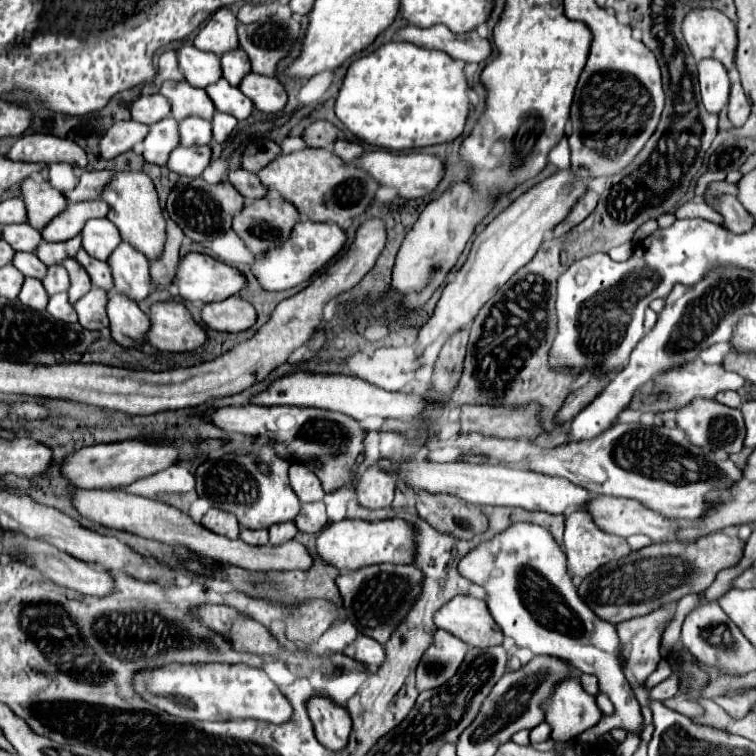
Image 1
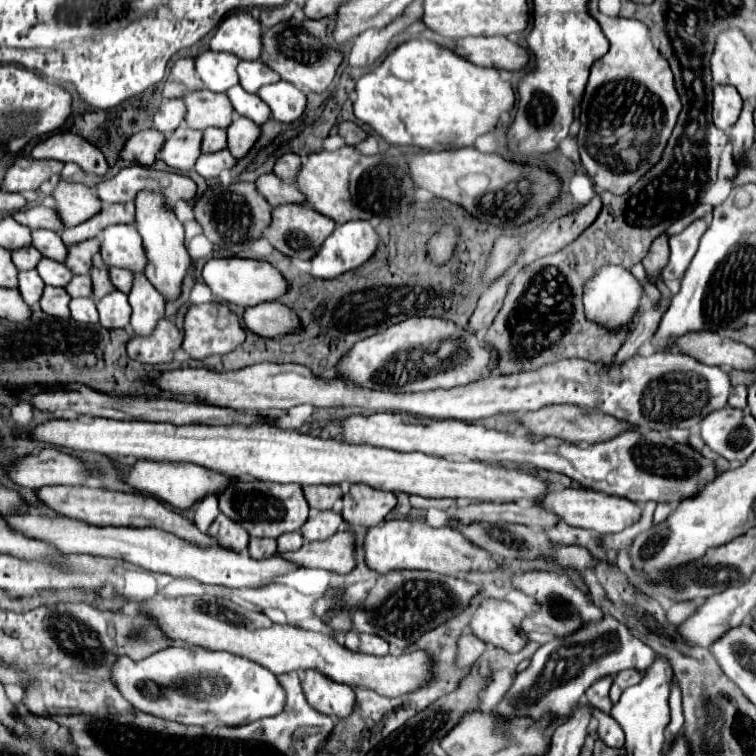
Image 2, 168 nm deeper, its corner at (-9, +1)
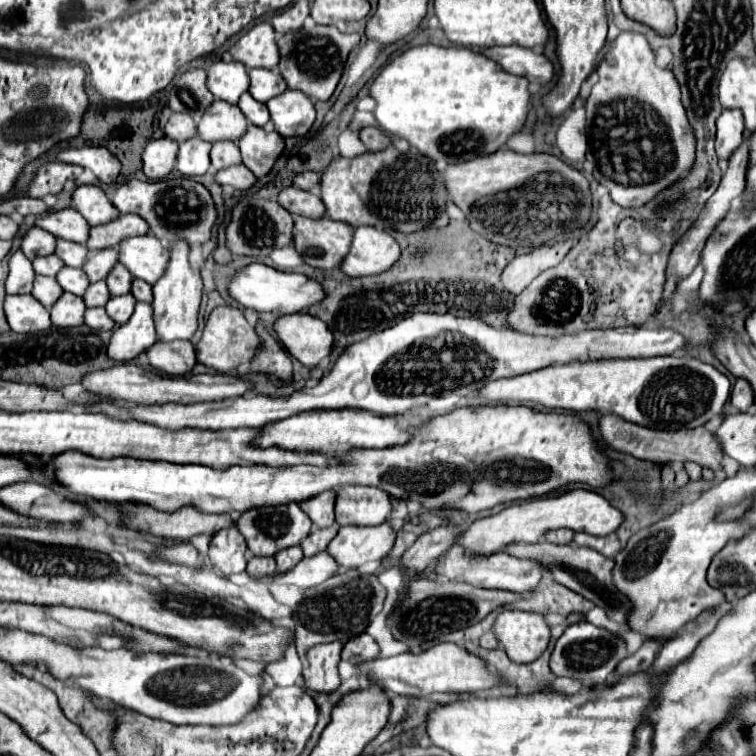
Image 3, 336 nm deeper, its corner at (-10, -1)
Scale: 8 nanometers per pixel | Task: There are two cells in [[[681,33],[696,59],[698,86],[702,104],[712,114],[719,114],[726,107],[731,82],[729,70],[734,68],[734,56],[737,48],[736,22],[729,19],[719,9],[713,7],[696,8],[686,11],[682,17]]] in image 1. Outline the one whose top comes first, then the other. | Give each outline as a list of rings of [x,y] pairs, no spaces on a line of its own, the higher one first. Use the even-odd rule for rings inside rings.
[[[709,7],[686,11],[681,33],[696,61],[712,57],[728,71],[734,68],[736,22],[721,10]]]
[[[712,57],[696,61],[696,66],[702,104],[710,113],[719,114],[726,107],[730,94],[729,72]]]

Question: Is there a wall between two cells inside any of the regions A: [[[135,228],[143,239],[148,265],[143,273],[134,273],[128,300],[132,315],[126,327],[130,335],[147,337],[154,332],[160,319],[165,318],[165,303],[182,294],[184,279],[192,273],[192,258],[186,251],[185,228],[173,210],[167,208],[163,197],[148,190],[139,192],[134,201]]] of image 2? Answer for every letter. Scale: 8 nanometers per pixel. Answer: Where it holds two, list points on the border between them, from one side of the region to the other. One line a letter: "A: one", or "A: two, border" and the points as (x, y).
A: two, border (143, 272), (143, 275), (165, 302)

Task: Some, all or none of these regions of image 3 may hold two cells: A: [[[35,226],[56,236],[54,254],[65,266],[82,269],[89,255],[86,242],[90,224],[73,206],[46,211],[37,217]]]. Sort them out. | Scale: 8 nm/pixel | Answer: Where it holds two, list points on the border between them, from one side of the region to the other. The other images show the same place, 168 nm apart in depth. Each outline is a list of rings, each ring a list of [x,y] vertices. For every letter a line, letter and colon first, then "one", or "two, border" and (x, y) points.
A: two, border (56, 239), (60, 237), (85, 244)

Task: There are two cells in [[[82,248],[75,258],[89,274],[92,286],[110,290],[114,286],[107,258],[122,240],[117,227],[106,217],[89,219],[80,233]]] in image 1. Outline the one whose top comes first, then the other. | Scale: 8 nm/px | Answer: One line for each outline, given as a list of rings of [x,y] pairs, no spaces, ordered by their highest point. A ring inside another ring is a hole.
[[[106,217],[89,219],[80,233],[82,249],[93,258],[107,262],[109,254],[122,240],[117,227]]]
[[[82,248],[78,249],[74,259],[85,268],[85,272],[89,274],[92,286],[100,287],[104,291],[110,290],[114,286],[110,267],[107,262],[91,257]]]

